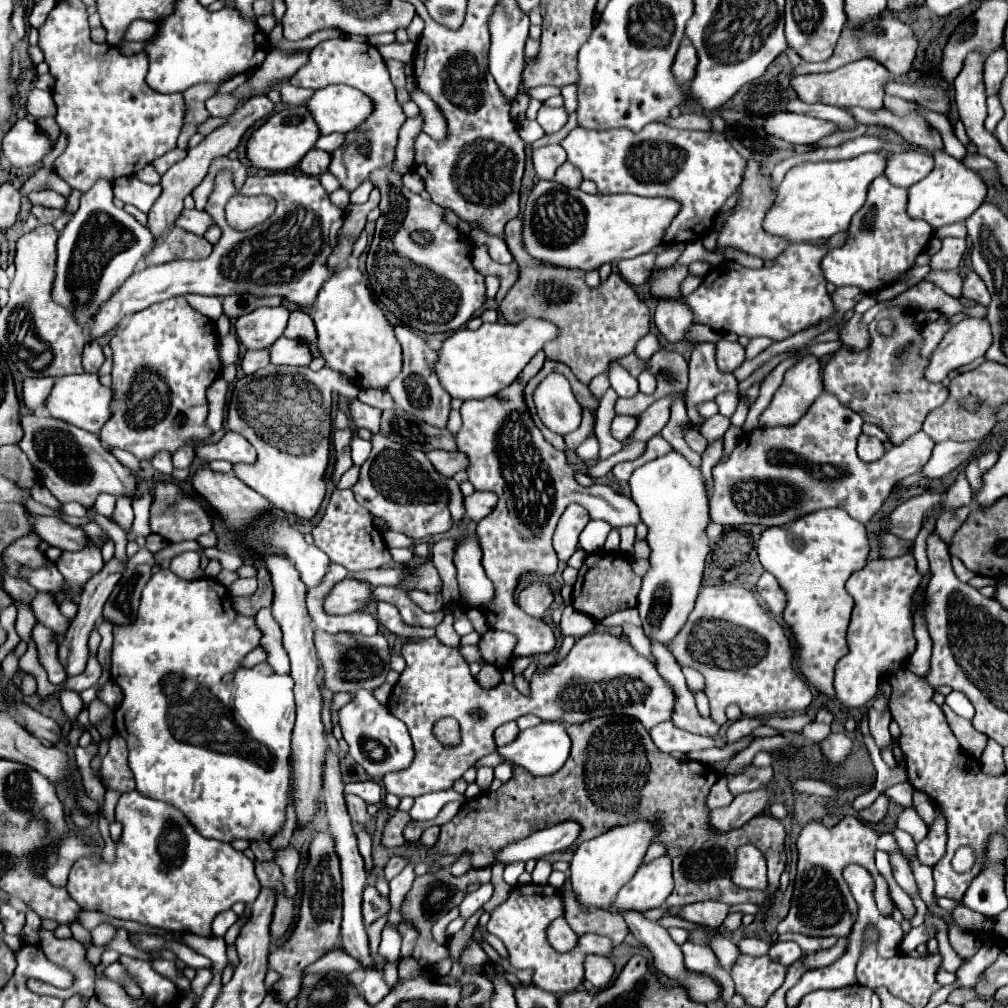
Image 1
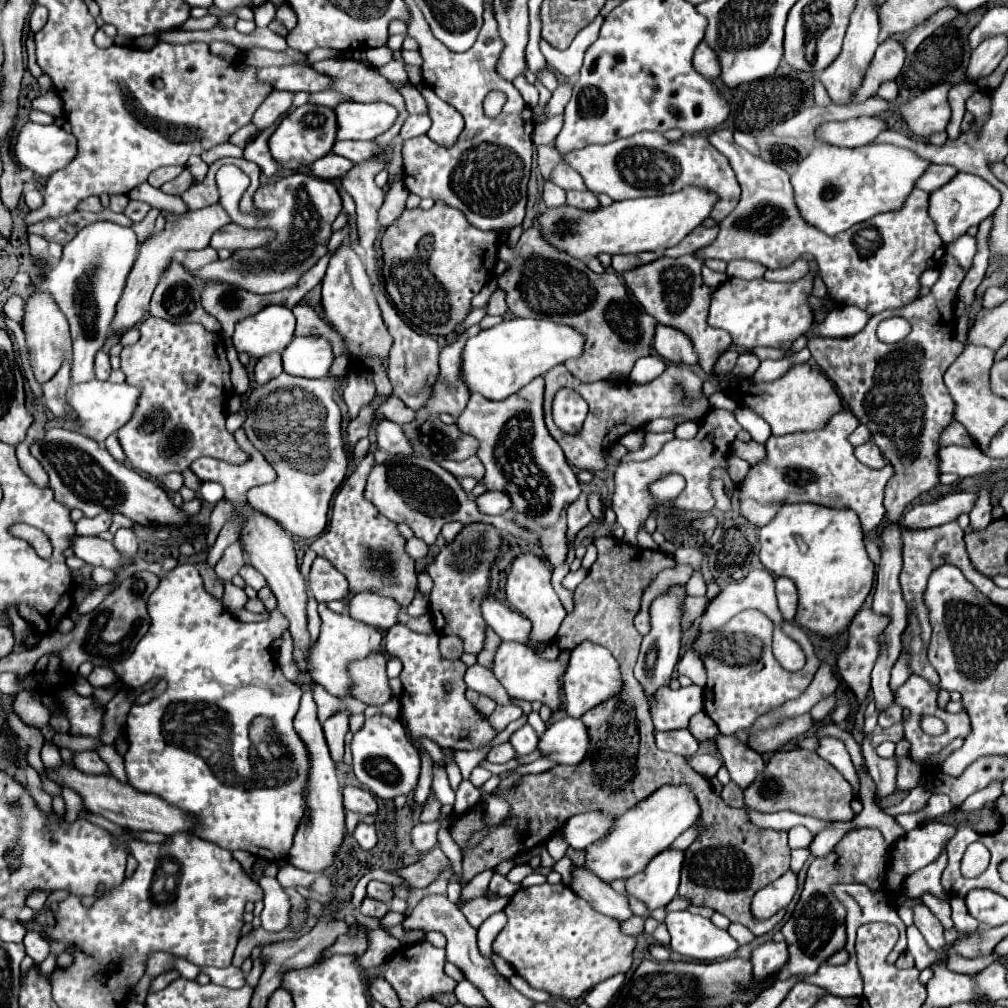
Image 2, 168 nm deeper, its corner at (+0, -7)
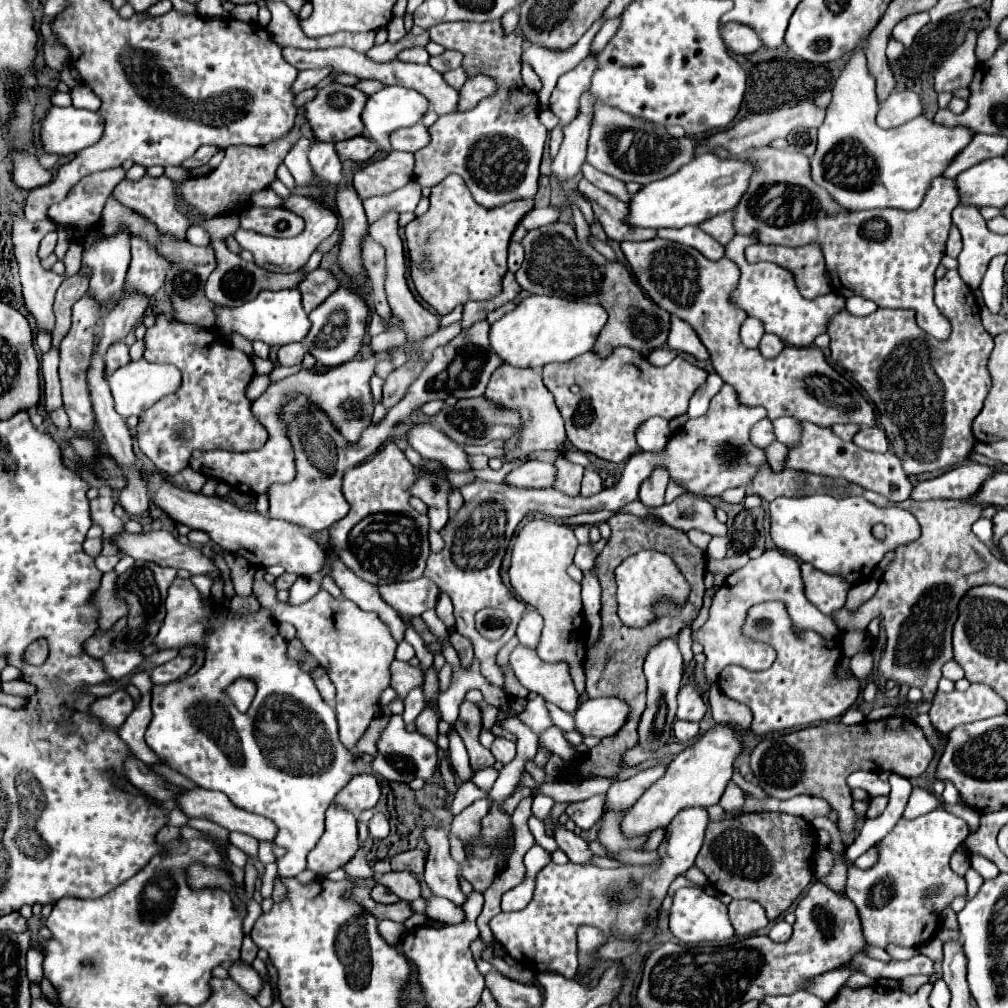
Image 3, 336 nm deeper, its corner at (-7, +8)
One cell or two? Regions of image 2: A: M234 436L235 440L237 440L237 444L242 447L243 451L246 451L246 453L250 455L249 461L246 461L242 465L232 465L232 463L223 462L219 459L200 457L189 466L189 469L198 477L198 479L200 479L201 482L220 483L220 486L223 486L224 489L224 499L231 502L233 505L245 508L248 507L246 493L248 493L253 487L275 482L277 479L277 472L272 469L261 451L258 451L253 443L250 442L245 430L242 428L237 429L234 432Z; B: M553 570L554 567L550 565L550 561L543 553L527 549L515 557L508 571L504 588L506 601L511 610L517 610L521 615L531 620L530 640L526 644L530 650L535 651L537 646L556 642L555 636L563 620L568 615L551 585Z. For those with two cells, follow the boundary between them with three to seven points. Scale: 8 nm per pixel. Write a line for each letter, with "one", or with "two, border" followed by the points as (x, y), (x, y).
A: one
B: one

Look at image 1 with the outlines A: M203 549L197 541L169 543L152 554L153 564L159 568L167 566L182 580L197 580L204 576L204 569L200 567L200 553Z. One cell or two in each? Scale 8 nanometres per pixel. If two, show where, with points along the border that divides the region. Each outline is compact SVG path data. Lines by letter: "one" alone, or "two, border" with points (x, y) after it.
A: two, border (199, 553), (192, 550), (183, 551), (178, 553), (167, 565)

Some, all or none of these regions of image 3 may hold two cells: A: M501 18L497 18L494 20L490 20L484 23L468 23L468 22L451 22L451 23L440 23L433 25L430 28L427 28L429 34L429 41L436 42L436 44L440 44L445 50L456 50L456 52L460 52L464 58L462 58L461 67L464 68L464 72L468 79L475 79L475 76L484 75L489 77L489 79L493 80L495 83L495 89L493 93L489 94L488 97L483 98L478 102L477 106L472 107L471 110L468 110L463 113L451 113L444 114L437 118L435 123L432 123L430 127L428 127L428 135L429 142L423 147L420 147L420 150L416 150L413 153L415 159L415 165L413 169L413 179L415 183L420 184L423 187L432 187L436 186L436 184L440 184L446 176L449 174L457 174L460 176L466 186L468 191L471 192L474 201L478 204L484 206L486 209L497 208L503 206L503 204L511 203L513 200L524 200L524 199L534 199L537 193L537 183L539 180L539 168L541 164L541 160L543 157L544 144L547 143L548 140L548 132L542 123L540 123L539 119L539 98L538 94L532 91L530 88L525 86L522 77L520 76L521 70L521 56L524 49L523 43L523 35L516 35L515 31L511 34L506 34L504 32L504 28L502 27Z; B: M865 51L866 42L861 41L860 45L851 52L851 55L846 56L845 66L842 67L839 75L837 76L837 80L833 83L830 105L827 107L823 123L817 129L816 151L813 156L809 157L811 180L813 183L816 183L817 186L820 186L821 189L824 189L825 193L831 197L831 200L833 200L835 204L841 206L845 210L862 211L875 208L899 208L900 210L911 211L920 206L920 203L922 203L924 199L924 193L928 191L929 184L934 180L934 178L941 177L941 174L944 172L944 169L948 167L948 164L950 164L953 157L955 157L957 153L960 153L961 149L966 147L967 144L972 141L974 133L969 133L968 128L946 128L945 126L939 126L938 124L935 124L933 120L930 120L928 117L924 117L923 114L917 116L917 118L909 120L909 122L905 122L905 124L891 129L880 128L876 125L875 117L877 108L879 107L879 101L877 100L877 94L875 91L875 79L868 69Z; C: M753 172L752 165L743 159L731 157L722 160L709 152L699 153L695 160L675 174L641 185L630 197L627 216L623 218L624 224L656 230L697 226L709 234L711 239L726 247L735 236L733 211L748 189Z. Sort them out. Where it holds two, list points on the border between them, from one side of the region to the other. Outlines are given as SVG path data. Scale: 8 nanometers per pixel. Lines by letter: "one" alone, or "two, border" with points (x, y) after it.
A: one
B: one
C: two, border (732, 211), (729, 209), (721, 211), (696, 225)

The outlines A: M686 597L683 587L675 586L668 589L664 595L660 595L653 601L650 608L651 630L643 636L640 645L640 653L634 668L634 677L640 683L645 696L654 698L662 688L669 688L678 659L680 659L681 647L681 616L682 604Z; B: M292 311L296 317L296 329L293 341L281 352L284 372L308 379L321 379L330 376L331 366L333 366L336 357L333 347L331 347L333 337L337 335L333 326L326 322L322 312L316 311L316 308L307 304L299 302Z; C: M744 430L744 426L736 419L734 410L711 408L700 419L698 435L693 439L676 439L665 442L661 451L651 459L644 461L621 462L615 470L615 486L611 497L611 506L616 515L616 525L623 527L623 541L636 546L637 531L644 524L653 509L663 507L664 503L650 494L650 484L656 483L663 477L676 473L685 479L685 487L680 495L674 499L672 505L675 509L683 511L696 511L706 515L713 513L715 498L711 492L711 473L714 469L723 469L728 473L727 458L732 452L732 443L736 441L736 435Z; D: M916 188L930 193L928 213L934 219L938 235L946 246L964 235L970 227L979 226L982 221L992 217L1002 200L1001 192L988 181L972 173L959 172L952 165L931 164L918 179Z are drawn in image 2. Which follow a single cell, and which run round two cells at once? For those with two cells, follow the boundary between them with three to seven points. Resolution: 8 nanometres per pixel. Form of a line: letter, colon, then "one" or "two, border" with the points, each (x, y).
A: one
B: two, border (294, 336), (317, 334), (327, 338), (330, 343)
C: one
D: two, border (959, 173), (944, 184), (930, 193)

